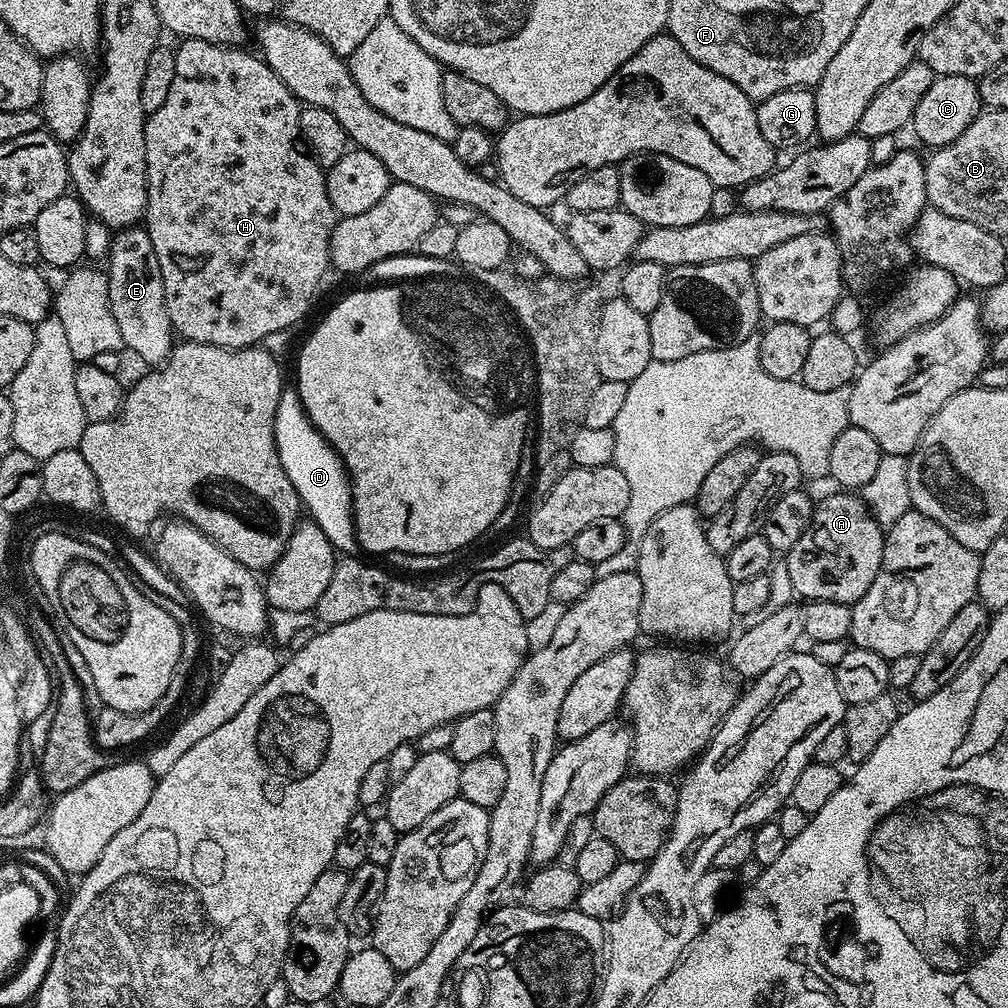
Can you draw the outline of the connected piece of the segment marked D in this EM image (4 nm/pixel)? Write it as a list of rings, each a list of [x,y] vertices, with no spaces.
[[[290,384],[285,385],[280,392],[278,408],[275,410],[275,442],[283,469],[293,482],[300,501],[311,519],[330,539],[337,553],[344,556],[357,555],[360,547],[355,532],[351,481],[347,468],[332,445],[309,419],[301,402],[299,389]]]

